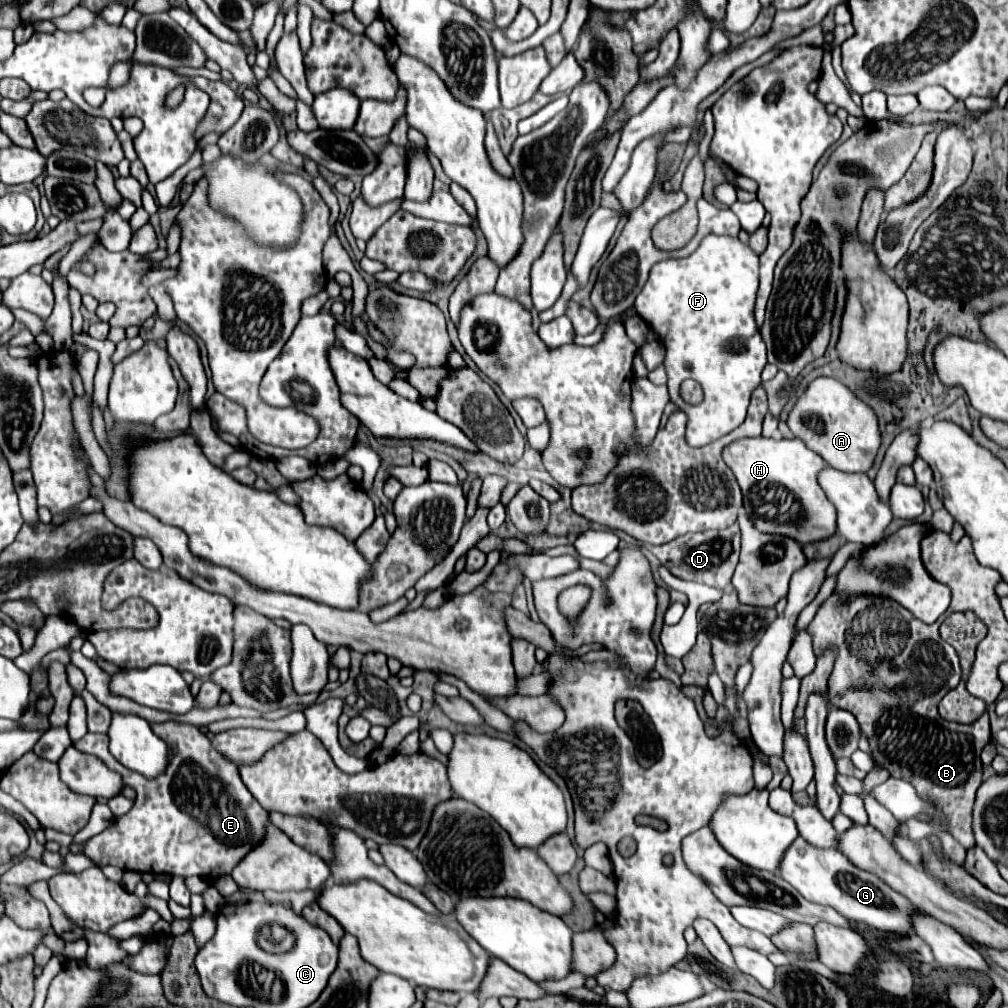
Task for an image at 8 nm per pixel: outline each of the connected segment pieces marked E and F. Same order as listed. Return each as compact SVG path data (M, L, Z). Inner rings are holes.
M165 721L153 723L153 729L167 747L171 747L171 763L167 771L151 783L115 763L105 735L87 733L75 743L81 753L95 755L111 771L117 771L123 777L123 785L133 787L137 793L129 813L117 817L103 833L85 841L83 855L97 867L115 865L123 871L199 875L207 879L229 875L235 863L239 863L239 857L247 855L247 851L263 839L267 811L249 793L239 777L239 769L215 753L209 739L195 725Z
M707 235L701 245L683 259L665 259L653 265L643 291L635 299L635 311L655 329L659 341L665 345L665 365L669 375L669 395L683 413L687 413L687 443L693 447L703 447L729 431L737 429L747 415L751 393L761 383L761 371L767 365L765 343L759 335L753 317L755 295L759 287L759 257L741 243L737 237ZM685 379L695 379L703 387L703 401L699 405L689 405L683 401L679 387Z

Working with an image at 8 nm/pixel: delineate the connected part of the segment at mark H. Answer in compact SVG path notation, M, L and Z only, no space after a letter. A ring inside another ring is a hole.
M751 437L751 439L739 439L723 449L725 463L733 469L741 491L743 491L743 507L745 513L749 513L749 519L753 525L763 533L783 535L789 539L795 539L801 547L813 541L825 541L835 535L837 531L837 513L823 489L819 487L819 473L827 467L827 463L811 449L805 447L805 443L797 437L793 439L765 439L765 437Z

